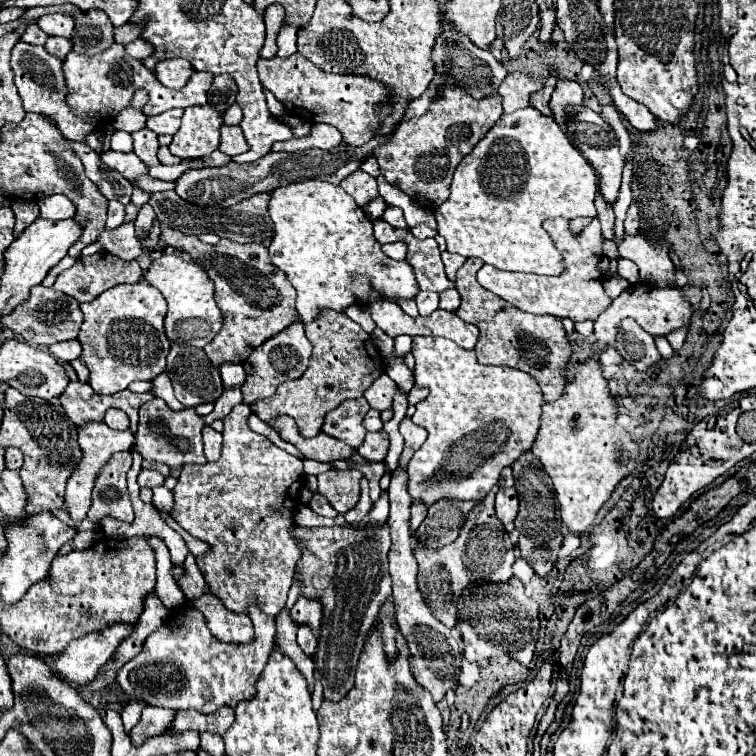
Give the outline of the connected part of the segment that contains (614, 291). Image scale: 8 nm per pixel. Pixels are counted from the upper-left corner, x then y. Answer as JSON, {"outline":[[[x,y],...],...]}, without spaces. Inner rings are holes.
{"outline":[[[610,277],[610,279],[606,279],[606,281],[604,281],[604,285],[602,285],[602,287],[606,289],[606,295],[614,299],[614,297],[618,297],[618,295],[620,295],[620,293],[628,287],[628,285],[630,285],[630,283],[628,283],[626,279],[620,279],[620,277]]]}

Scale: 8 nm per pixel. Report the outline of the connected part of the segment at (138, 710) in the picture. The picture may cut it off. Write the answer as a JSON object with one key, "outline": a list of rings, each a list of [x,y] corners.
{"outline":[[[132,700],[122,709],[122,723],[124,723],[124,729],[126,733],[129,733],[132,728],[138,723],[141,717],[145,703],[140,700]]]}

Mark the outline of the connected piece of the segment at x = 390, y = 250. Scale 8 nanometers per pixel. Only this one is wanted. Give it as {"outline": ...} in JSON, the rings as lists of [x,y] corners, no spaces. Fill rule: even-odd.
{"outline":[[[398,241],[398,243],[386,243],[382,245],[384,253],[388,253],[388,257],[394,257],[394,259],[404,259],[406,257],[406,243]]]}

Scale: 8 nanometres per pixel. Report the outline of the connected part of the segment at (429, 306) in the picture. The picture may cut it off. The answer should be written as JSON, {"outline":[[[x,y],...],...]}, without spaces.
{"outline":[[[420,291],[416,295],[416,305],[418,305],[418,311],[420,315],[430,315],[438,309],[438,293],[432,293],[432,291]]]}

